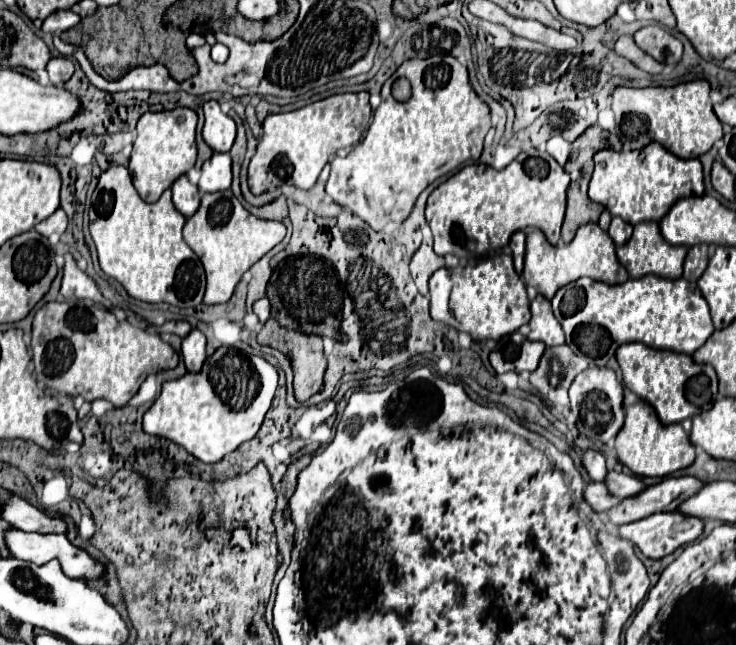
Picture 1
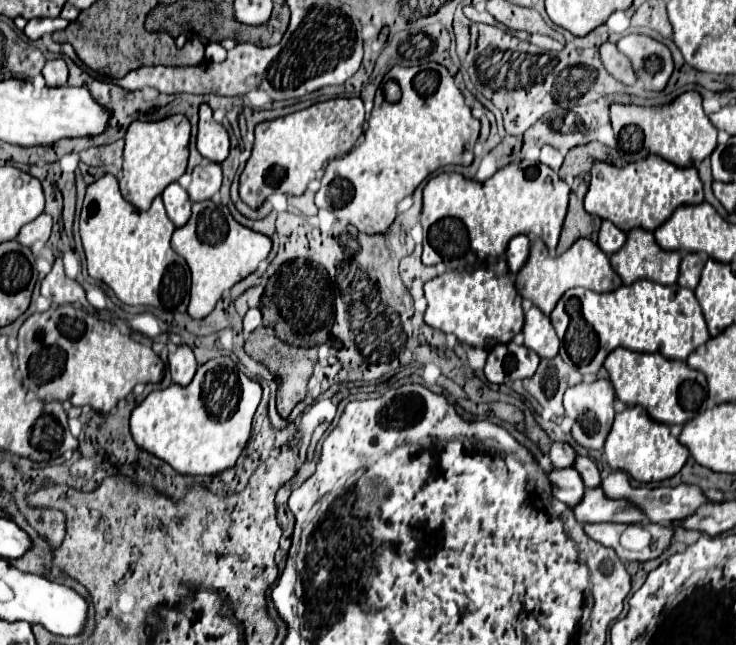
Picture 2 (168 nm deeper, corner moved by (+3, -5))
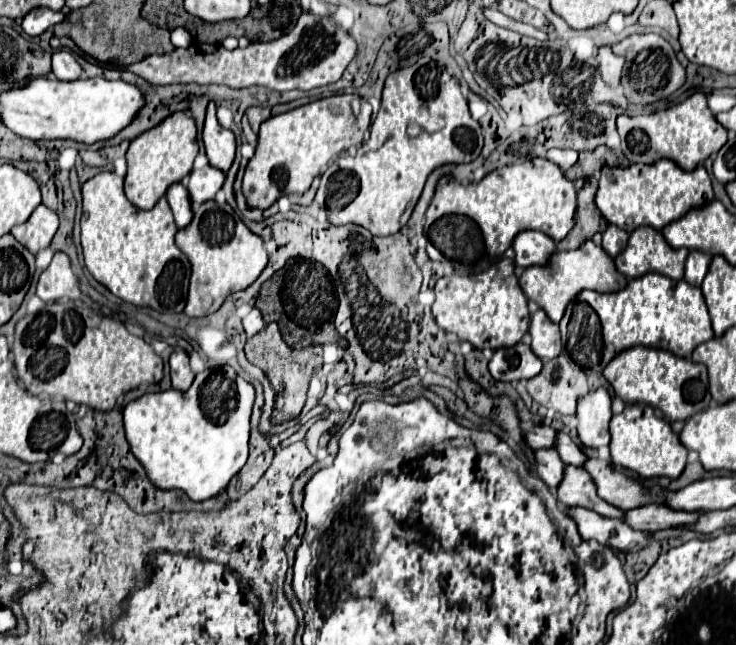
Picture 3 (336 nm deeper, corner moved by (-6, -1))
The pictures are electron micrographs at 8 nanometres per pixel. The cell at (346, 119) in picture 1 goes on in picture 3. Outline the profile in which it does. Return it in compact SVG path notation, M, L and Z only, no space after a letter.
M333 95L261 123L259 143L243 175L243 195L249 207L267 209L281 195L301 195L327 163L351 145L359 147L371 123L371 105L355 95Z

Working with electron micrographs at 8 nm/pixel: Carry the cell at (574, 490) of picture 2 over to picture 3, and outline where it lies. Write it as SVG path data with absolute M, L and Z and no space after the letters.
M535 449L533 453L537 463L537 475L545 481L549 489L555 489L563 479L565 463L557 457L555 449Z

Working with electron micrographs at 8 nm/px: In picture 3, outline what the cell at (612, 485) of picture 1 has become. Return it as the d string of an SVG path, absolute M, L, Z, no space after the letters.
M557 431L557 445L553 445L553 449L557 449L561 461L577 465L577 467L581 467L585 463L585 459L587 459L583 455L583 451L579 449L579 445L575 445L565 431Z

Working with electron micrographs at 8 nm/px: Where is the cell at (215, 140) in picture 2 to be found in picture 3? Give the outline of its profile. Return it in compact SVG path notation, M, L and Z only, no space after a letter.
M207 105L207 117L203 127L203 143L209 165L217 165L221 171L229 171L235 159L235 135L229 129L223 129L215 117L215 105Z

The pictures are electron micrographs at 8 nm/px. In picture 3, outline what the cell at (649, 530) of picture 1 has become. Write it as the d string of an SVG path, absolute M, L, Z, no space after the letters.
M573 507L567 509L567 513L577 521L577 529L583 539L597 539L601 545L629 553L639 551L647 543L643 531L631 529L621 519L609 519L585 507Z

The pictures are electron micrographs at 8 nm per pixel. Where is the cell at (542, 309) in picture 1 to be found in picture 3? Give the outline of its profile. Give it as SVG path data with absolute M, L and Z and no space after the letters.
M541 309L531 317L531 349L533 353L537 353L537 357L541 357L541 361L549 361L553 357L557 357L563 349L561 343L561 335L559 335L559 325L555 325Z

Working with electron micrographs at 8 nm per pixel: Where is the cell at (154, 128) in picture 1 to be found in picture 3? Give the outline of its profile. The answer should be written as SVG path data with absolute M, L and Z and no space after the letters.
M173 113L157 127L145 131L131 141L127 149L127 175L125 195L139 209L153 209L167 187L189 175L193 159L197 155L197 129L195 121L187 113Z

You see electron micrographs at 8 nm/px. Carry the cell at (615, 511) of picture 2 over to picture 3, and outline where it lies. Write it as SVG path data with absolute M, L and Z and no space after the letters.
M565 465L565 481L561 481L561 485L557 487L557 501L561 501L565 507L585 507L597 511L603 517L623 517L621 509L597 497L595 483L591 481L589 473L573 465Z

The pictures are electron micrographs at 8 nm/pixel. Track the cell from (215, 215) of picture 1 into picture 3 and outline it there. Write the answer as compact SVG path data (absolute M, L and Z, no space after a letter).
M203 203L195 211L193 221L177 231L175 243L191 263L189 295L183 309L189 317L203 317L215 313L223 305L227 295L243 291L251 283L255 283L255 279L267 265L267 251L261 237L253 235L227 203Z

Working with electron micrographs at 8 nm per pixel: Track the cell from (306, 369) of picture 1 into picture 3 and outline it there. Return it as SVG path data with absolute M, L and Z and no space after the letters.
M269 323L265 329L261 329L253 339L249 339L245 343L245 357L257 365L259 369L263 369L263 373L267 375L269 383L273 385L273 389L277 391L277 403L273 409L273 421L289 421L295 419L303 405L305 405L305 395L307 395L307 385L309 379L313 377L315 369L321 367L323 359L321 359L321 345L313 345L313 347L305 347L305 349L293 349L287 343L281 341L279 335L279 327L277 323Z

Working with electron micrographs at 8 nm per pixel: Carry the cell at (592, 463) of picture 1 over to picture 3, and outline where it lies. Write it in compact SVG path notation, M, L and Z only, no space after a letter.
M537 425L533 429L525 429L523 431L523 441L531 447L531 449L541 449L541 447L553 447L555 443L555 429L547 427L547 425Z

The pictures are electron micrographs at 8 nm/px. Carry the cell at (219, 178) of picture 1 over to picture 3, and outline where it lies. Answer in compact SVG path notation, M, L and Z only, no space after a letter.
M205 165L199 171L191 171L187 191L189 191L189 199L191 199L193 207L197 207L205 201L211 201L215 197L215 193L221 189L223 181L225 181L225 173L211 165Z

